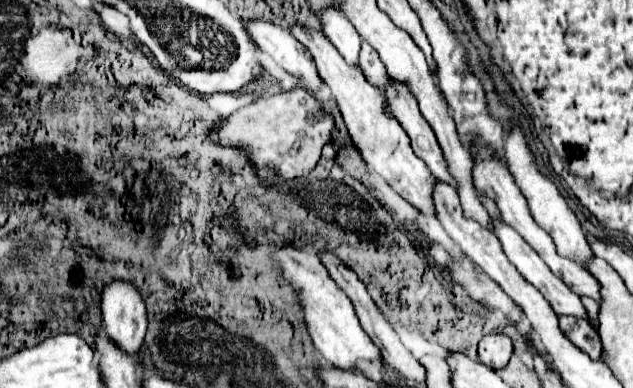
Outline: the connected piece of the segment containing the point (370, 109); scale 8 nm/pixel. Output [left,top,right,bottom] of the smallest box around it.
[290,26,436,216]

